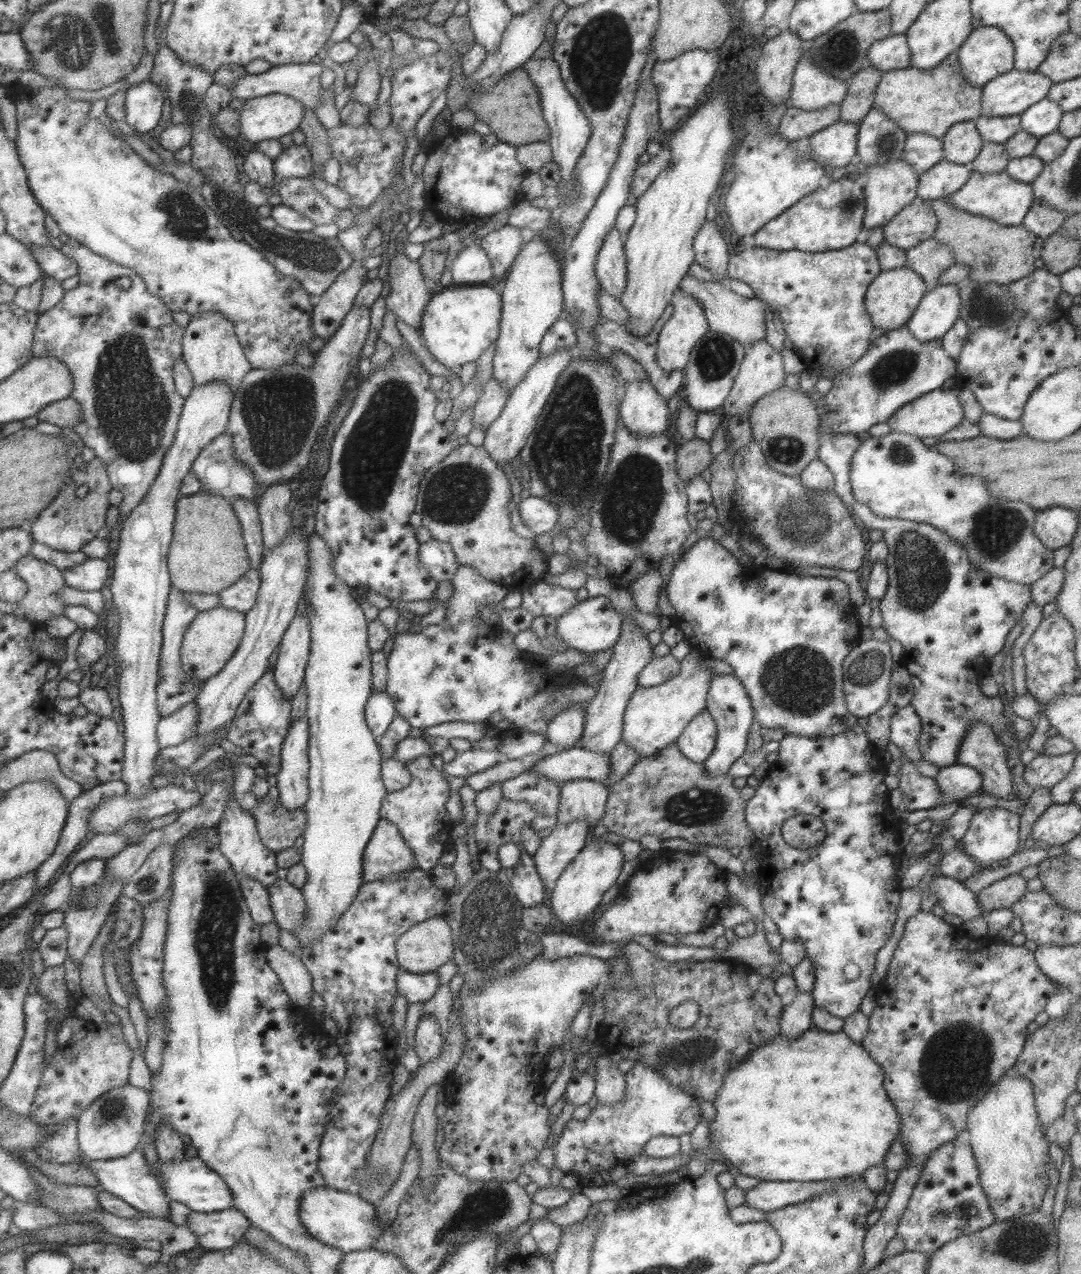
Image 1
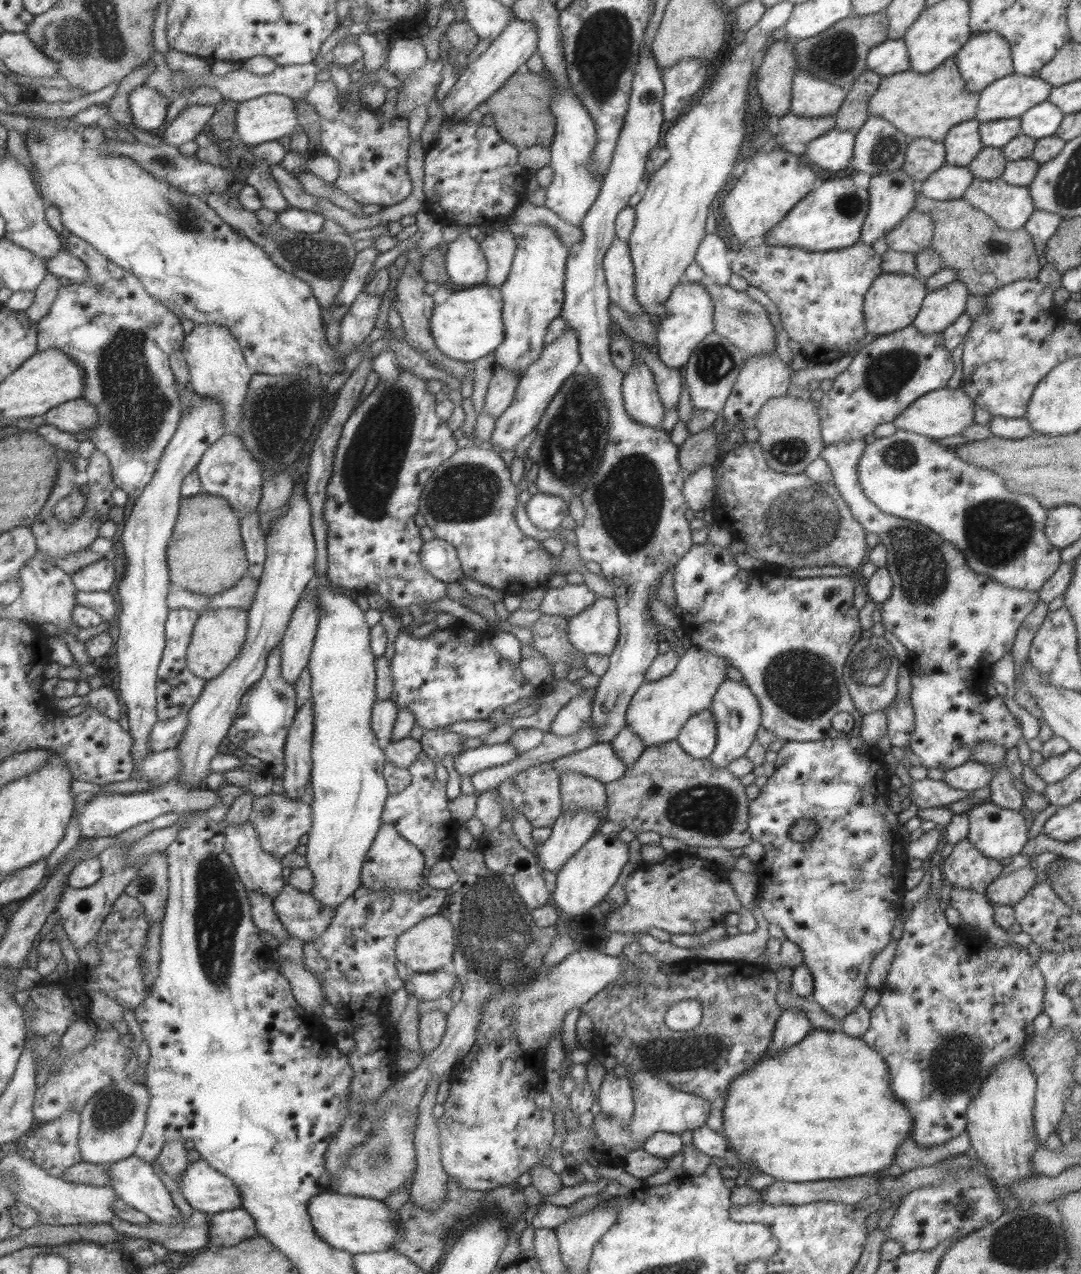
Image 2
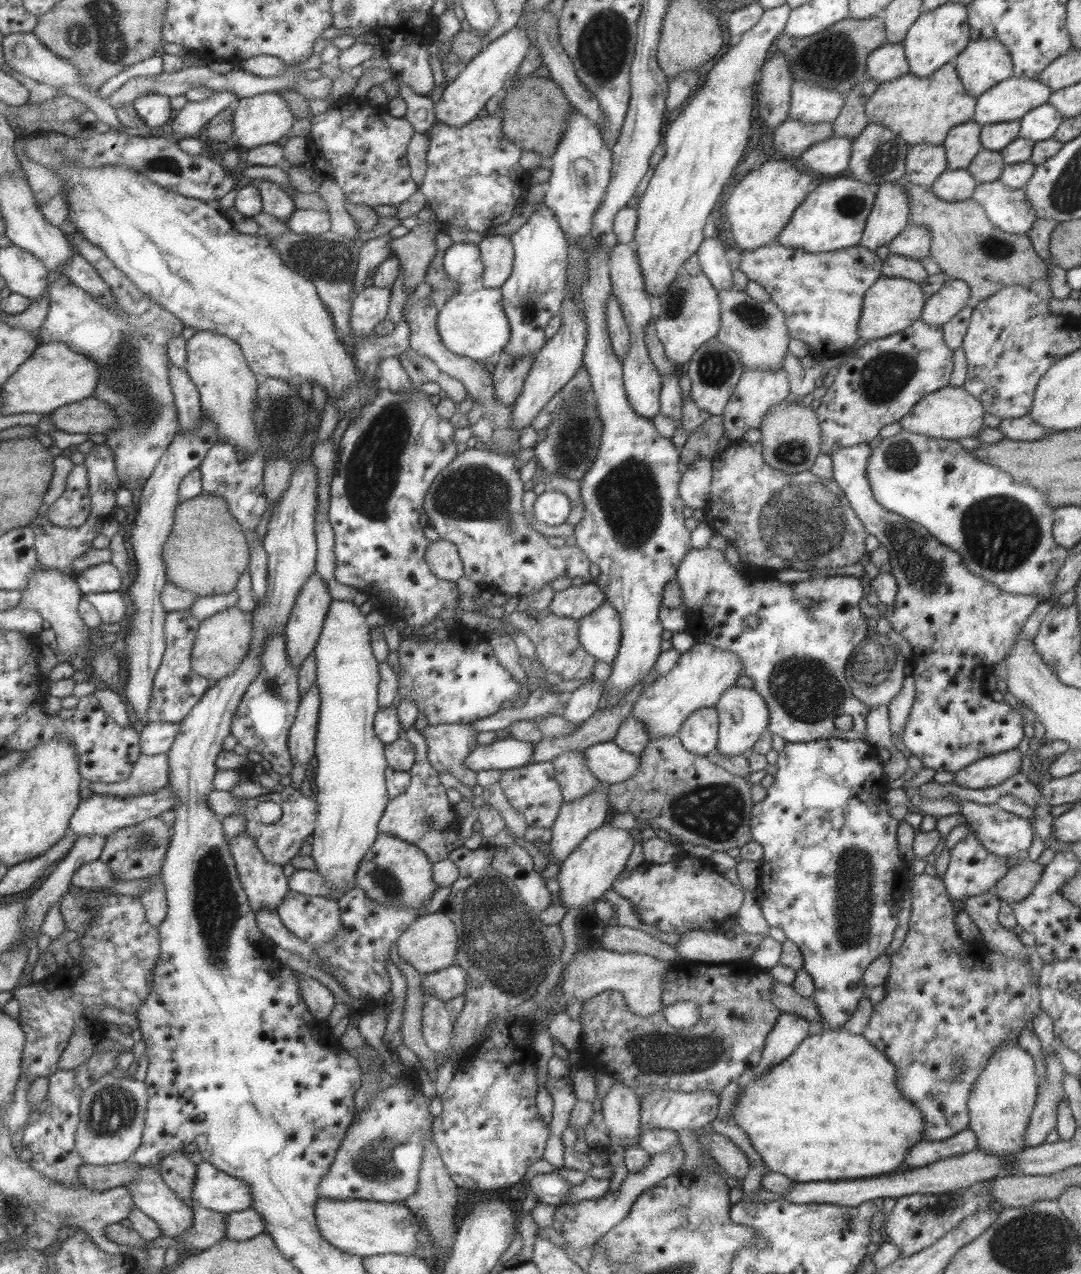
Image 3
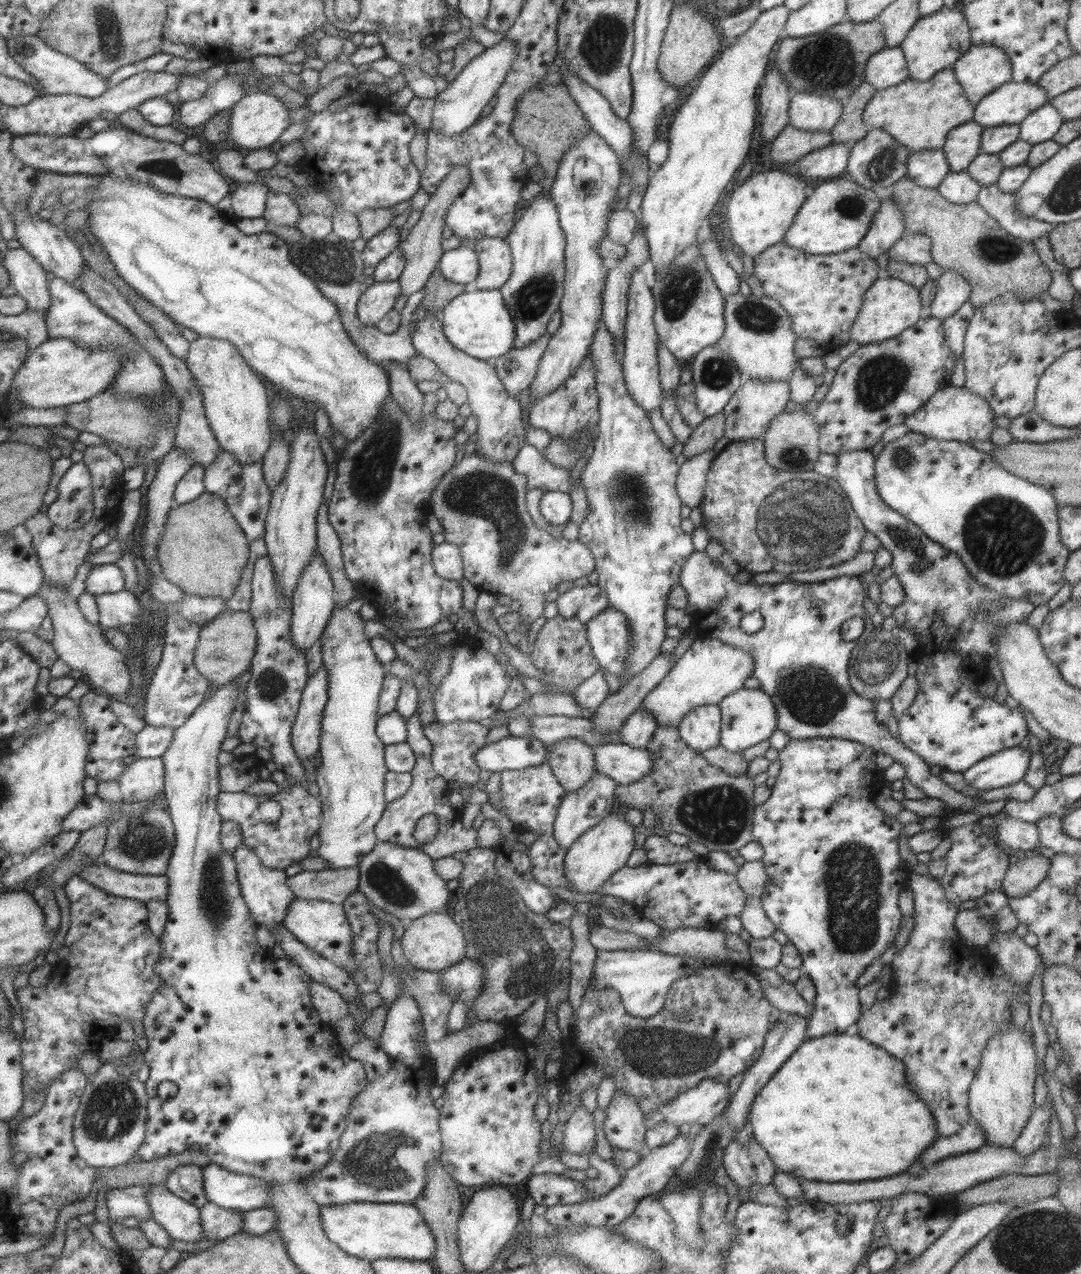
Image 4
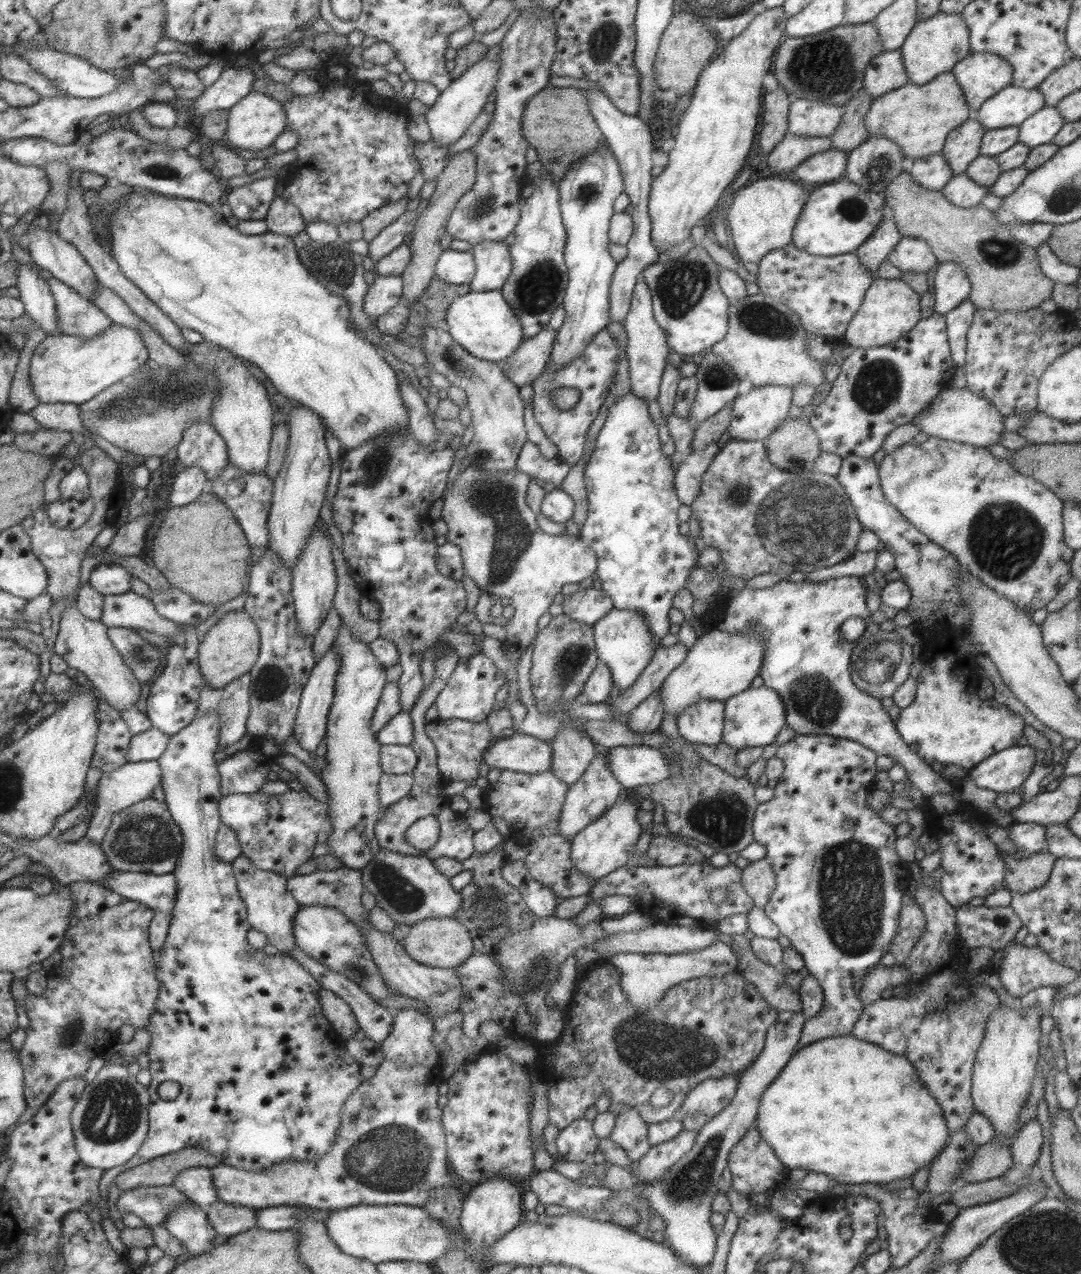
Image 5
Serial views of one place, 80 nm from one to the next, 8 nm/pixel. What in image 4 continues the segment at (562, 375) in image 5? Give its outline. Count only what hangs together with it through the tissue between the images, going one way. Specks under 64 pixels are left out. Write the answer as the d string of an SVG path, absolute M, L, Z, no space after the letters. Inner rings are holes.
M586 356L580 365L569 375L569 378L562 382L555 391L535 399L529 407L527 420L533 428L541 428L549 432L551 438L563 438L565 444L571 444L571 434L579 434L589 423L597 419L597 393L595 393L595 371L592 358Z

